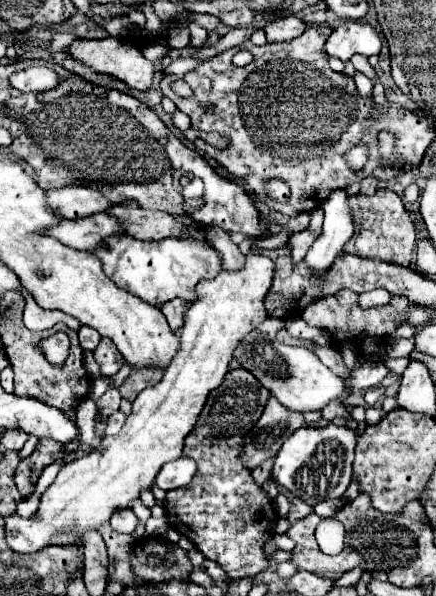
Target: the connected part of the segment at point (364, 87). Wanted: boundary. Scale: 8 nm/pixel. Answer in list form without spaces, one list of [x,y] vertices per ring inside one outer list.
[[[356,73],[354,75],[354,83],[356,83],[356,89],[362,97],[372,97],[372,81],[364,75],[364,73]]]

